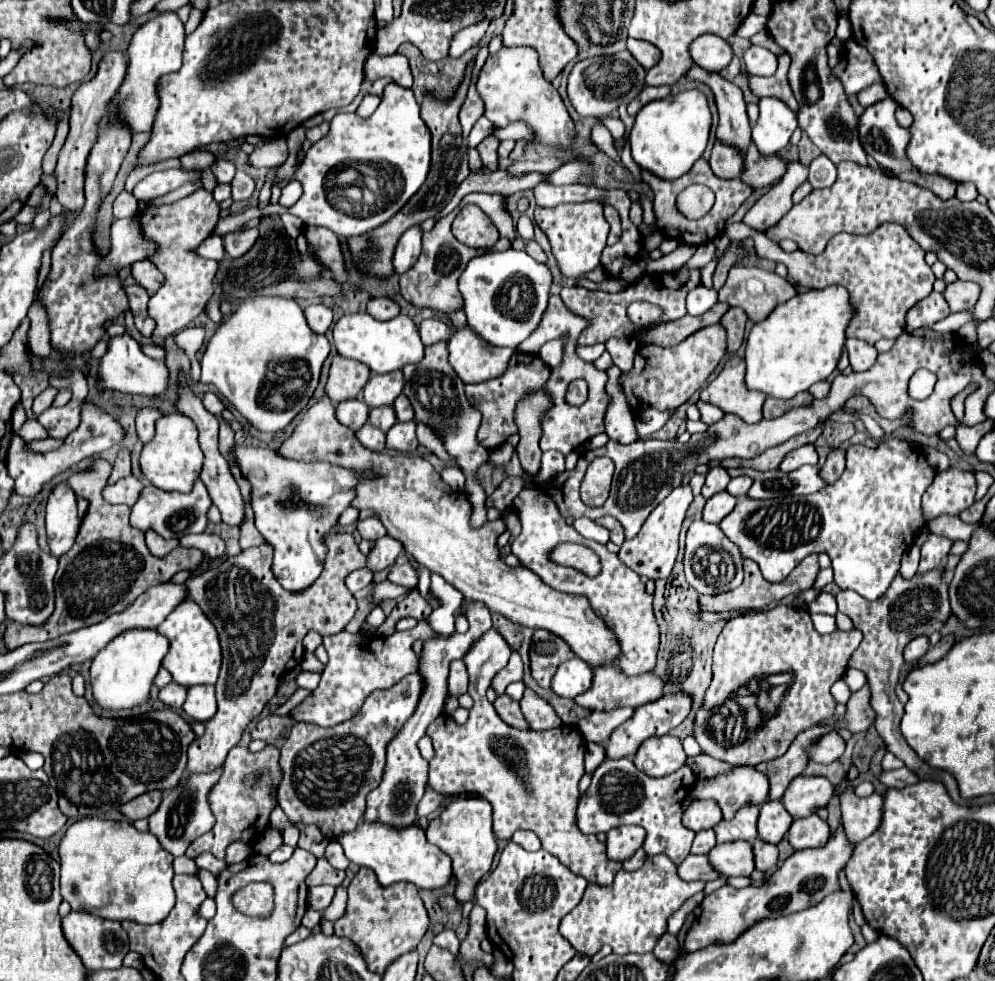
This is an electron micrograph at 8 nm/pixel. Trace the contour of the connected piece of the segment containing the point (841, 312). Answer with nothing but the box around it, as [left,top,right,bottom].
[747,286,849,400]

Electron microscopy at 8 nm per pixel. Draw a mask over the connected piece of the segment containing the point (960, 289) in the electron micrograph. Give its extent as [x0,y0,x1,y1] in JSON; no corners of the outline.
[943,280,979,312]

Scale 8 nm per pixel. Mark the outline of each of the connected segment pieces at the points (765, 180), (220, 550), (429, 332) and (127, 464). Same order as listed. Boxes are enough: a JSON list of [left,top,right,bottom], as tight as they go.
[[741,142,785,190],[179,534,225,560],[419,320,451,346],[109,450,131,484]]

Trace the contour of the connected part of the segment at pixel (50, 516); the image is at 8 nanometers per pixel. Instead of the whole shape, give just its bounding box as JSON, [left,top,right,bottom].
[47,482,77,558]

